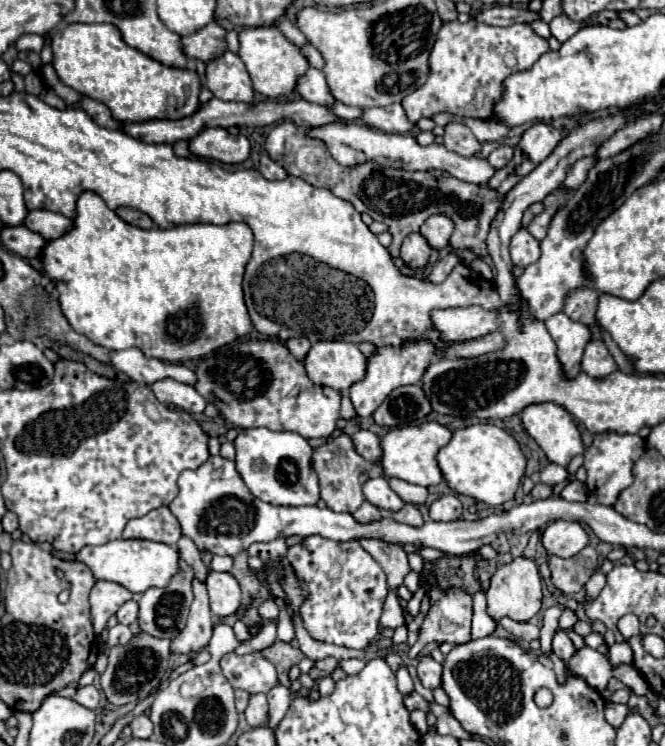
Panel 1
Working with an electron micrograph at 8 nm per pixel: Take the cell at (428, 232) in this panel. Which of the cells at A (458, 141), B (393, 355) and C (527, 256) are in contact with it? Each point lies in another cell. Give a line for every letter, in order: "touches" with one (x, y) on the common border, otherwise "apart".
A: apart
B: apart
C: apart

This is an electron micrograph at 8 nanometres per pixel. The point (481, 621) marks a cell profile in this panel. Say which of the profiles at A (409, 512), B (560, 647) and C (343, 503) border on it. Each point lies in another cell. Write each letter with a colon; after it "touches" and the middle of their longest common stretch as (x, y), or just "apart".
A: apart
B: apart
C: apart

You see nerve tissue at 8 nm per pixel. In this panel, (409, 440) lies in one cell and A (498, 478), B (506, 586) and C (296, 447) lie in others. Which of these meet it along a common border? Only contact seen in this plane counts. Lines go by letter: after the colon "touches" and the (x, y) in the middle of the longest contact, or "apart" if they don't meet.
A: touches (437, 452)
B: apart
C: apart

